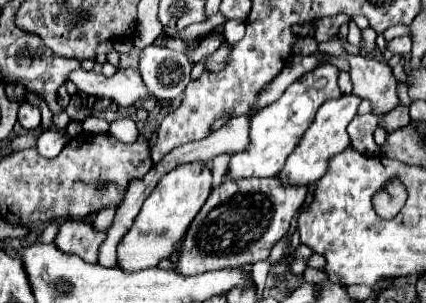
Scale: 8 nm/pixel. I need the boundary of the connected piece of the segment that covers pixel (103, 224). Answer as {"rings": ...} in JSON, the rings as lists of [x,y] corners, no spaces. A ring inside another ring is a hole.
{"rings":[[[105,207],[105,209],[101,209],[99,213],[97,213],[97,217],[93,219],[93,225],[97,227],[97,229],[107,229],[111,223],[113,223],[113,215],[117,213],[117,209],[115,207]]]}

